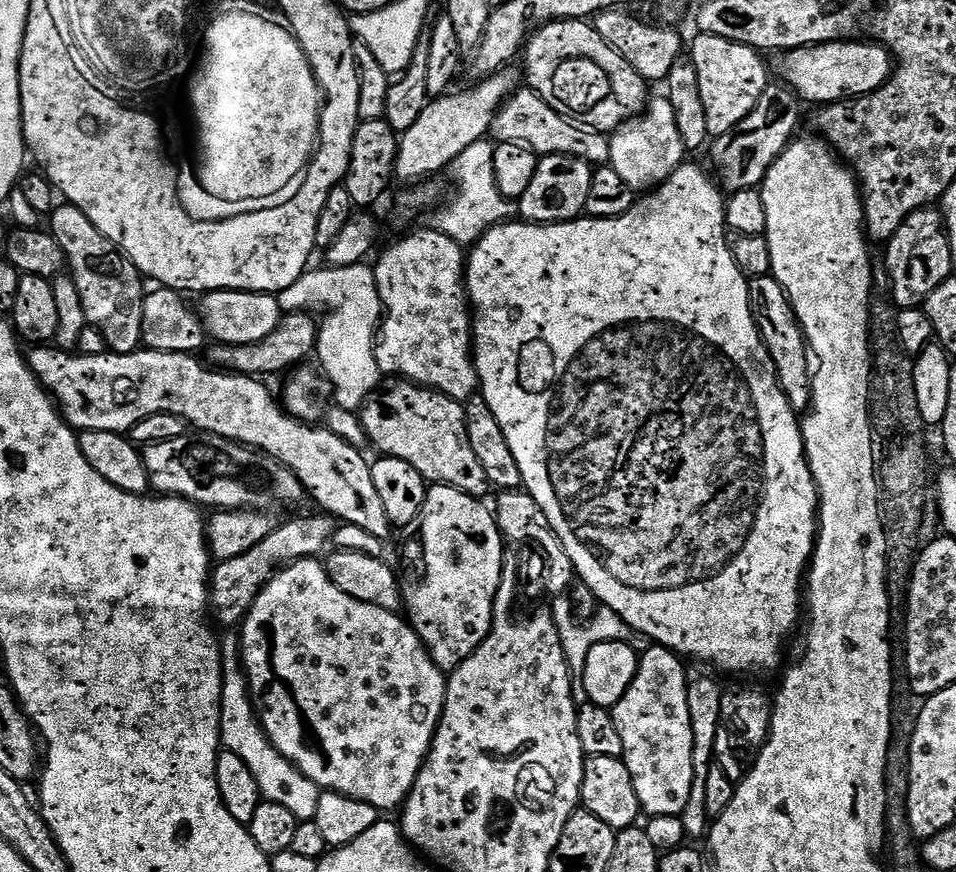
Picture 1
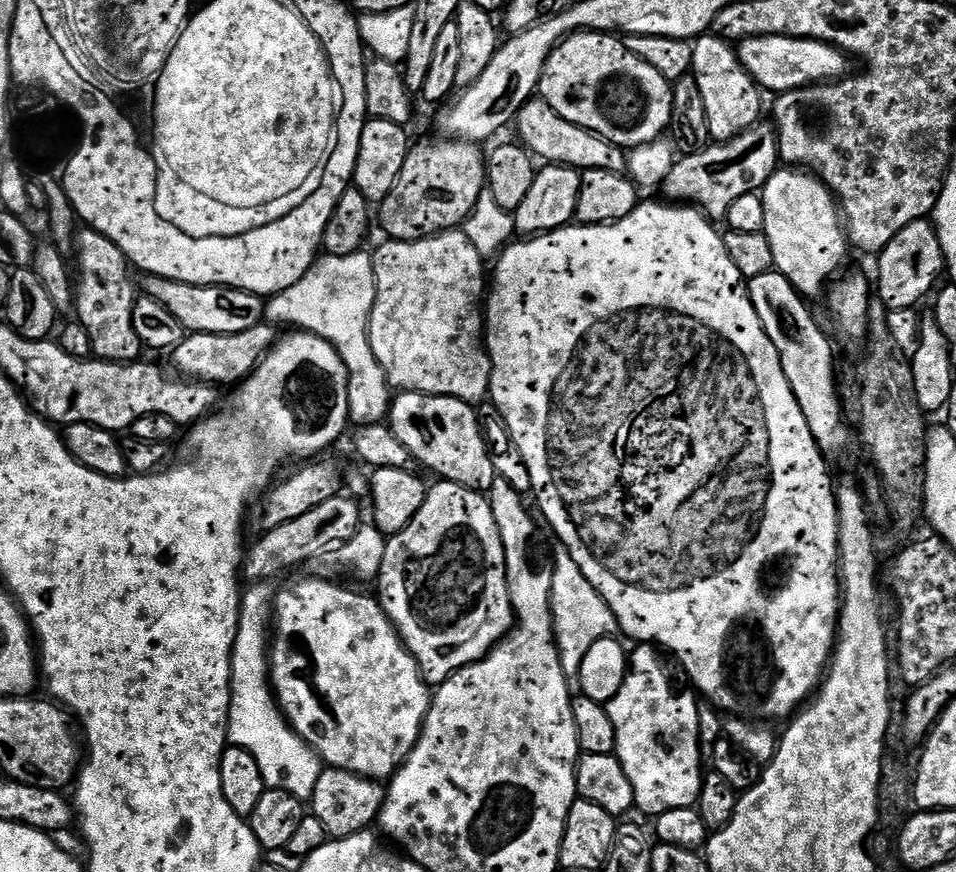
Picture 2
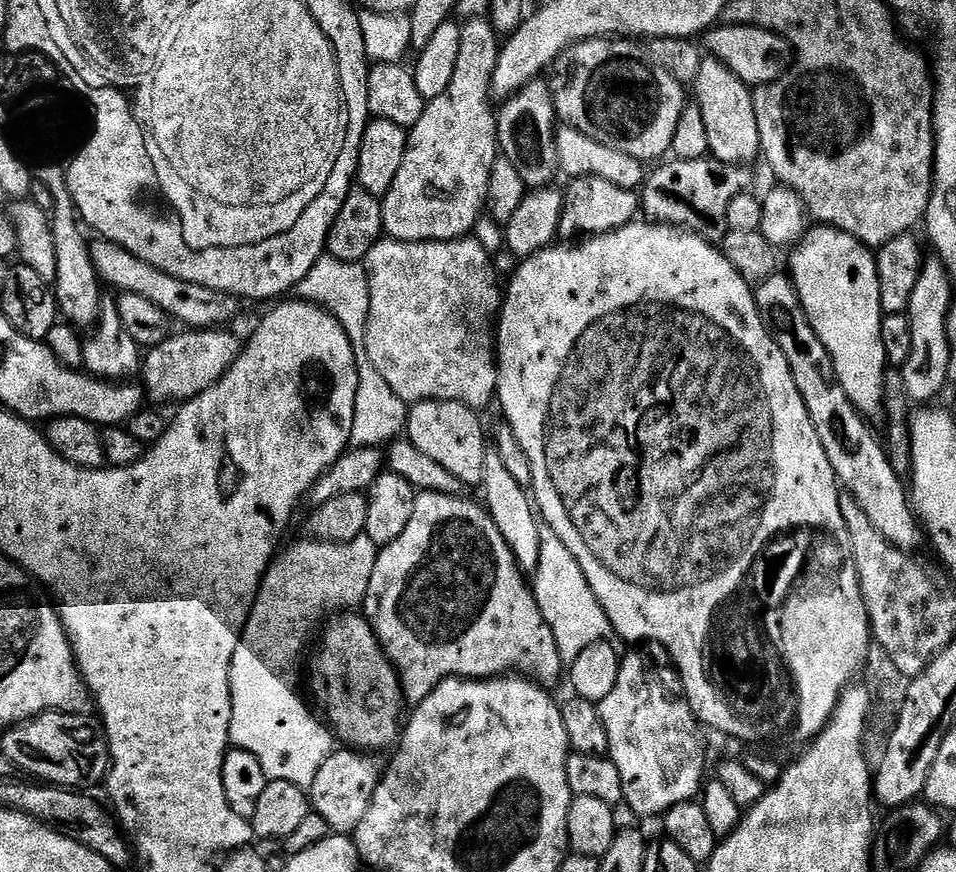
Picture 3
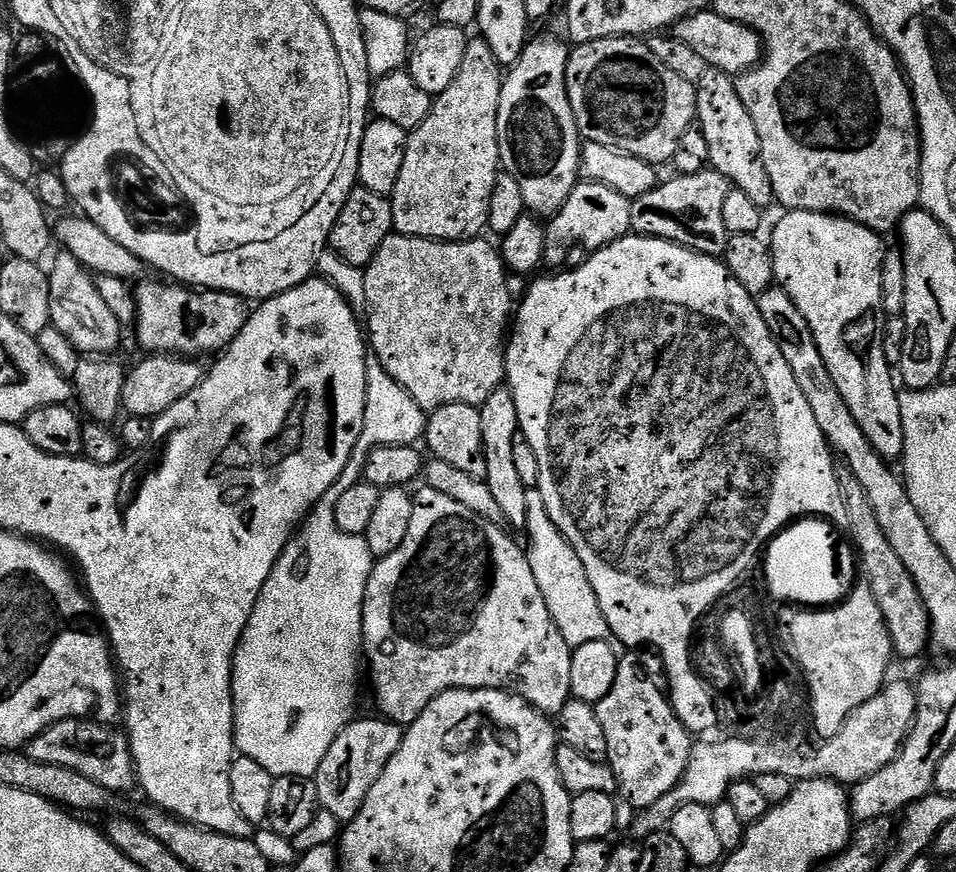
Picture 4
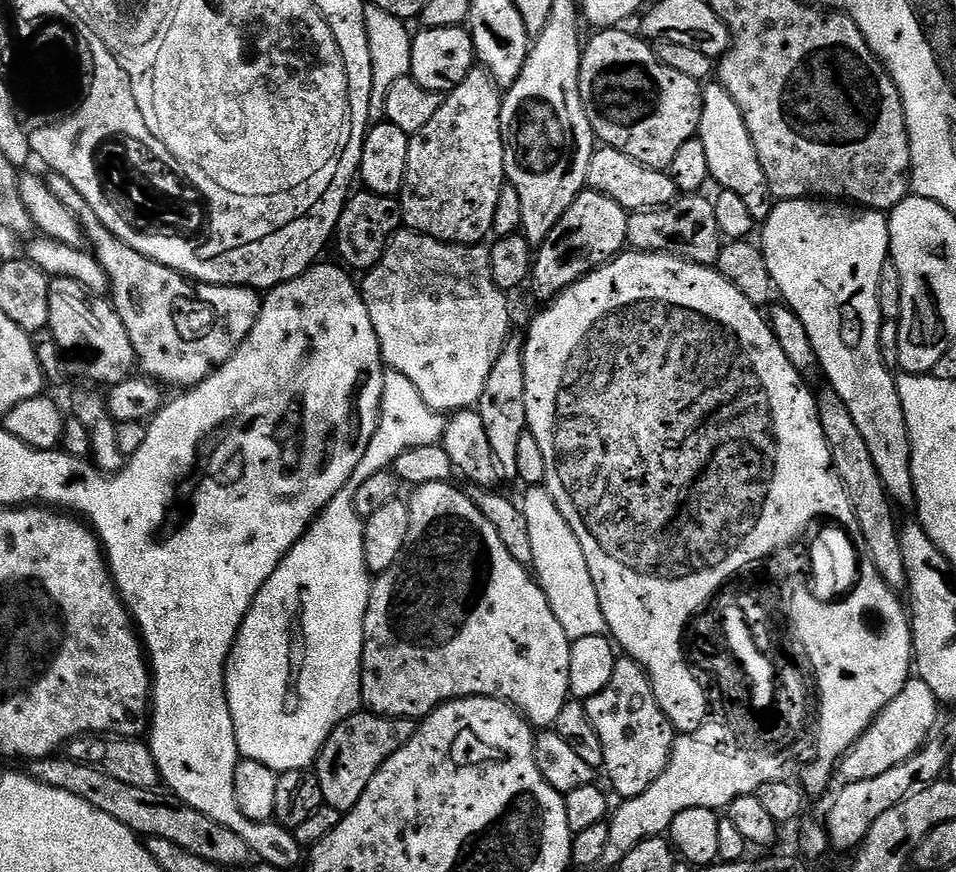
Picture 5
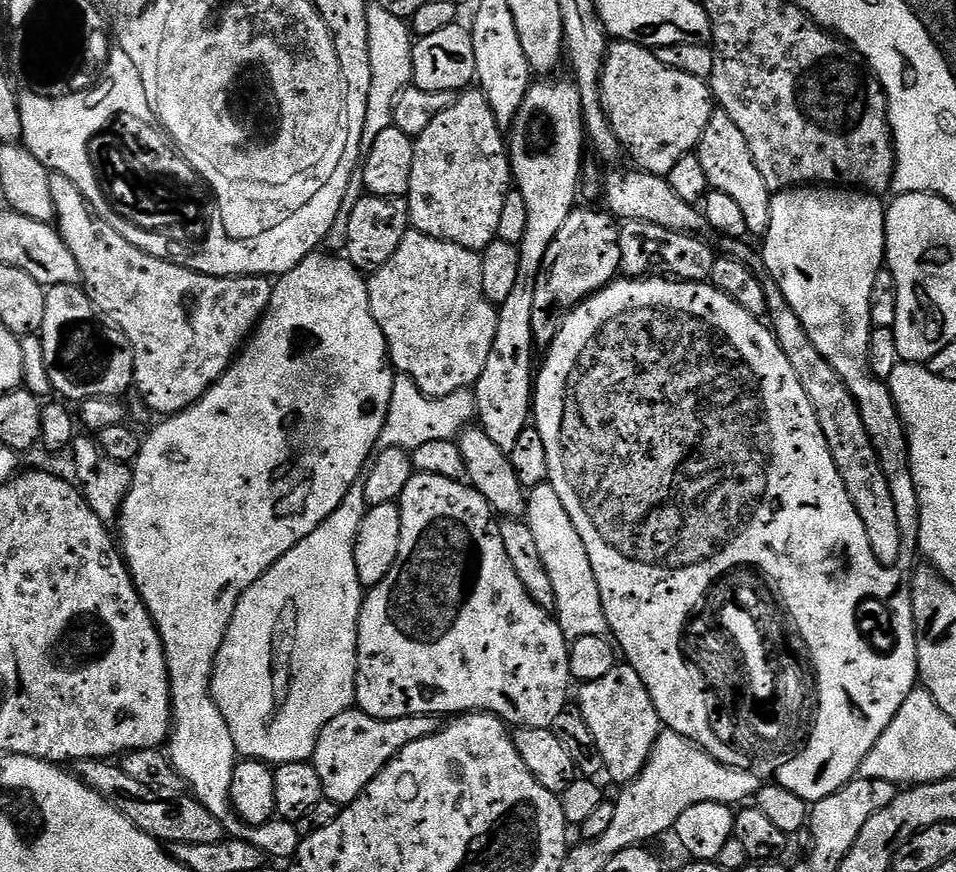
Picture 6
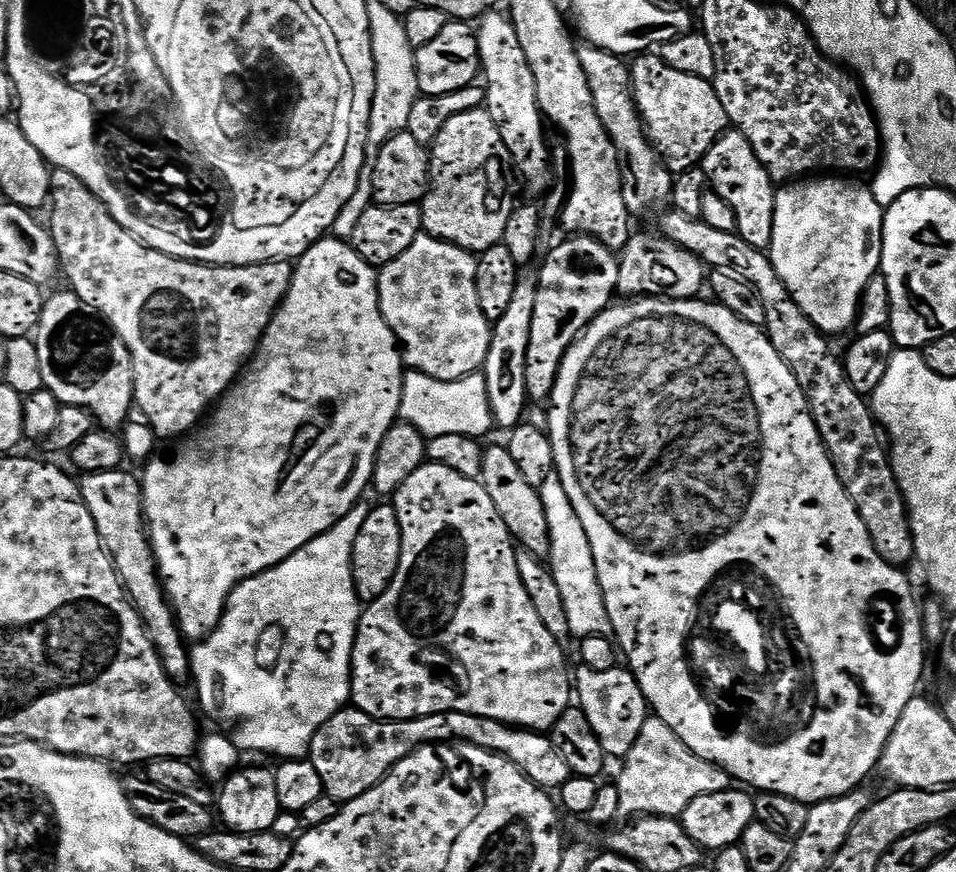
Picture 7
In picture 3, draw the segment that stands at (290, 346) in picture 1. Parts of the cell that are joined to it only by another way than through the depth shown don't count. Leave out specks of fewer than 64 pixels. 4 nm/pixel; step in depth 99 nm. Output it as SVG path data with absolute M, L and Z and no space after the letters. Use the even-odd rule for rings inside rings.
M180 330L158 346L147 349L142 360L143 391L156 404L179 406L198 398L217 384L240 357L242 340L232 330Z

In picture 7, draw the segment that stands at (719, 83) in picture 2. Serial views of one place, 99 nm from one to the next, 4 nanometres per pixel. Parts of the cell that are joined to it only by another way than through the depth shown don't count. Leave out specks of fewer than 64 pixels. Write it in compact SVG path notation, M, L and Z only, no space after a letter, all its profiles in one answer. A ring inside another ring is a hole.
M735 130L725 132L718 142L714 142L712 149L705 154L702 167L711 191L718 193L722 198L726 198L730 210L734 210L736 232L740 237L746 242L750 242L750 246L755 248L761 250L771 249L772 235L774 234L774 206L776 205L778 188L770 178L770 174L762 166L762 162L758 162L750 142L746 142L746 138L740 132Z

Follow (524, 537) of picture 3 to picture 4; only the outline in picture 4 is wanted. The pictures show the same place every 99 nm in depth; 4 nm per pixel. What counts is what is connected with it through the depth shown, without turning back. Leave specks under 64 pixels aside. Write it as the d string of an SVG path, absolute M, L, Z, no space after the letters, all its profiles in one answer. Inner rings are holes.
M501 386L486 398L486 402L479 407L482 418L482 442L486 454L486 480L498 506L502 506L504 524L509 529L527 529L528 507L526 506L526 494L529 488L522 482L518 475L518 469L514 463L514 438L520 431L518 422L518 406L514 406L514 394L507 386Z

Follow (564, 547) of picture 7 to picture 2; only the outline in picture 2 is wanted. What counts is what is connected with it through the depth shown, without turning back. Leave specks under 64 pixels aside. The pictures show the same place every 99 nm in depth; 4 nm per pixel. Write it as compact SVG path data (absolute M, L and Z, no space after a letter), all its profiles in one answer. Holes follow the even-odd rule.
M557 547L556 557L550 567L552 578L552 628L556 632L556 649L560 651L562 670L566 674L569 692L580 692L580 675L582 674L582 658L586 658L590 646L607 636L616 638L621 635L620 624L614 618L610 606L594 590L594 586L582 574L578 562L567 550Z

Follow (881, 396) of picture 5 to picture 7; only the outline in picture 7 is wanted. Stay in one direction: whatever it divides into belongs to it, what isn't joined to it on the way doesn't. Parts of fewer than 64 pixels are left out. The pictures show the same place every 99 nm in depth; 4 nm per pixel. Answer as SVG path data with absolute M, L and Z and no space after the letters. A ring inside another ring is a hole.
M840 174L800 178L785 183L777 191L774 206L774 234L770 249L774 270L806 318L814 322L819 332L832 338L853 331L866 286L879 273L886 256L886 249L882 246L885 205L874 198L867 183L859 184L856 180L859 179L845 178Z

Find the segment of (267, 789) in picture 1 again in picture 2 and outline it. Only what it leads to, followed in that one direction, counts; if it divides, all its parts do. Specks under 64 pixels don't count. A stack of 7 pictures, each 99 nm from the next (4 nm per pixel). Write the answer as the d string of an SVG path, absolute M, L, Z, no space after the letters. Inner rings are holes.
M256 582L240 601L238 634L232 647L232 701L228 711L228 744L246 750L258 762L268 788L294 794L302 802L311 801L322 771L315 750L298 735L280 711L270 683L270 625L274 620L274 592L264 582Z

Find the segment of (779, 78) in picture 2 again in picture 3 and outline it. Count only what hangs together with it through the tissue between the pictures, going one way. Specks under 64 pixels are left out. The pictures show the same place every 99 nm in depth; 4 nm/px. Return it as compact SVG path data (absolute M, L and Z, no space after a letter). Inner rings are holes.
M721 23L708 29L702 44L711 59L722 62L722 66L729 68L752 90L761 88L764 84L773 84L782 78L791 68L794 59L792 47L781 36L754 26Z

